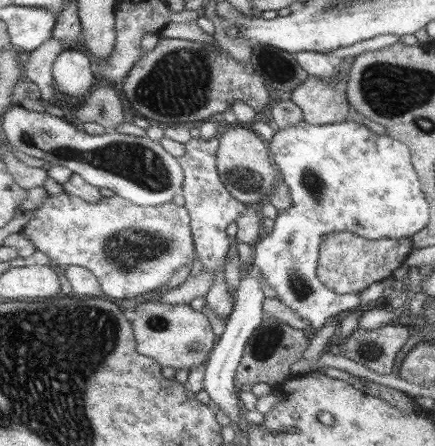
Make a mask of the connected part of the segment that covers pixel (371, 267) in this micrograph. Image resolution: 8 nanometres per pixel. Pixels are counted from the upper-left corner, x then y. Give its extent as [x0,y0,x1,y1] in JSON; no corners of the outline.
[317,232,412,295]

